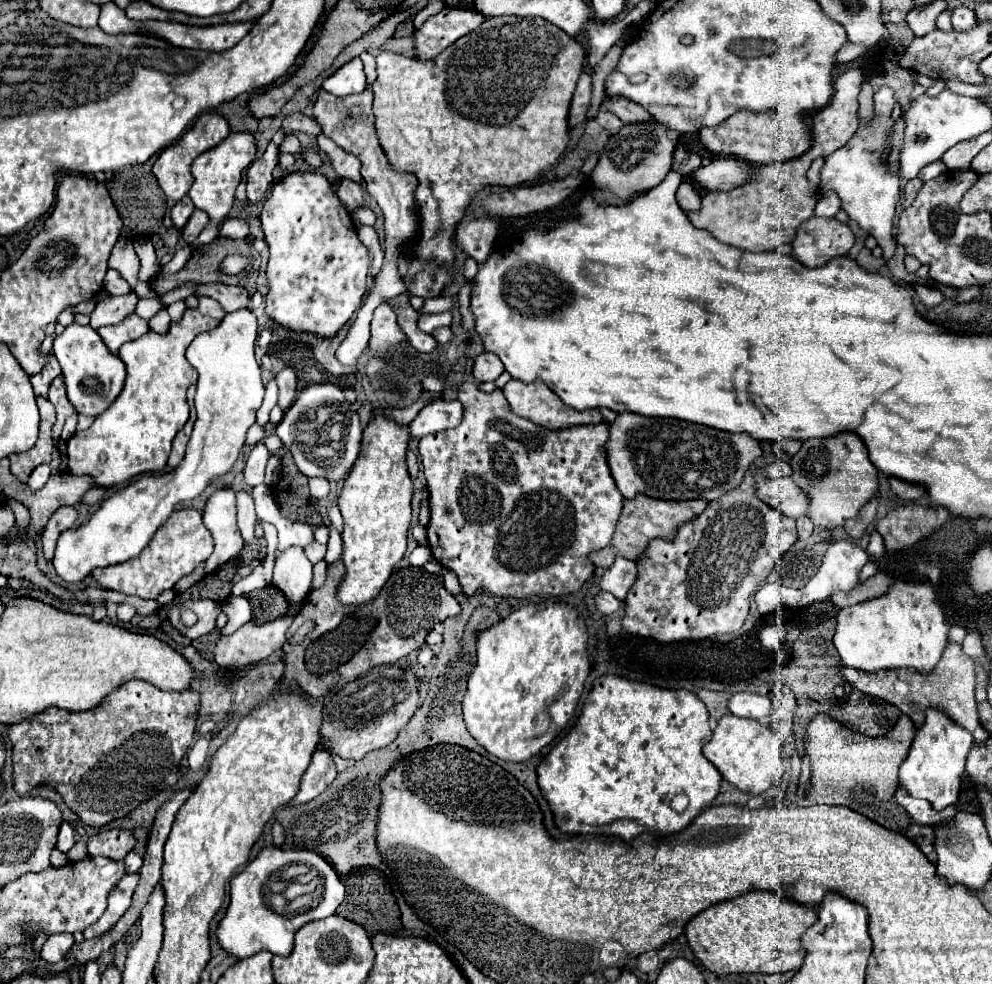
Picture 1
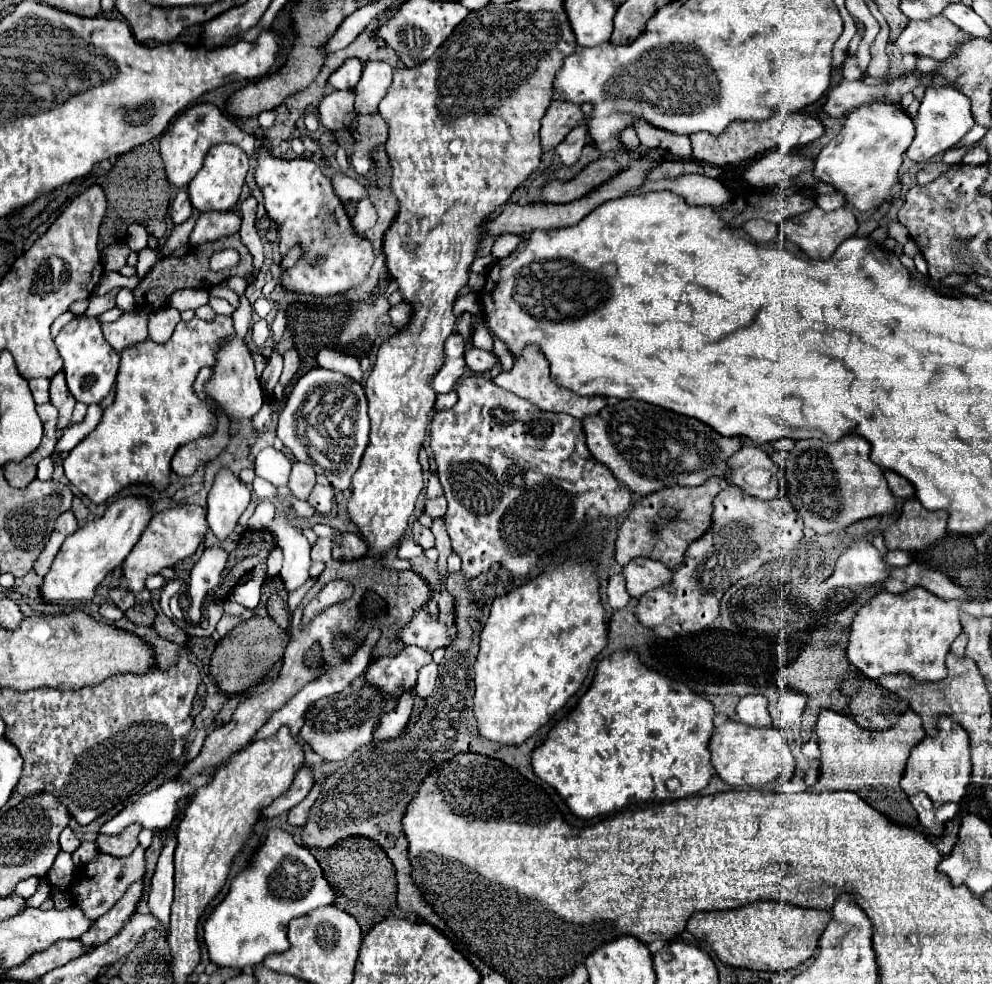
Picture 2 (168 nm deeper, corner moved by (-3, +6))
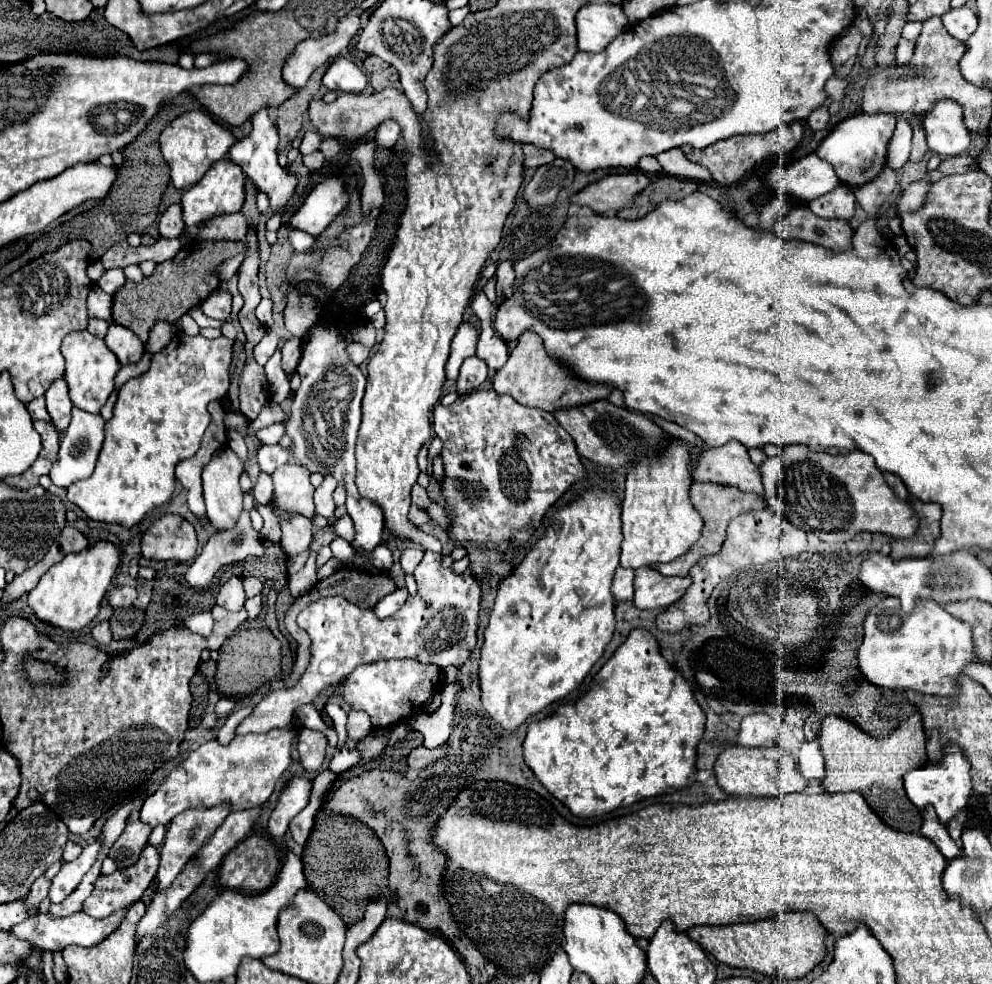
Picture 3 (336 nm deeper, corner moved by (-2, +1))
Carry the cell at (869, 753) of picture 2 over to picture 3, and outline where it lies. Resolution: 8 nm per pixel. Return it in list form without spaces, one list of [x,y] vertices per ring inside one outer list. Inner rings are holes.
[[[913,713],[891,735],[881,737],[881,739],[869,737],[853,723],[841,717],[829,715],[821,723],[819,743],[825,757],[825,779],[821,783],[825,791],[829,793],[857,791],[865,797],[869,807],[889,827],[897,831],[919,833],[921,829],[919,809],[907,799],[903,791],[903,775],[909,769],[915,769],[927,761],[925,733],[923,733],[923,723],[921,723],[919,713]]]

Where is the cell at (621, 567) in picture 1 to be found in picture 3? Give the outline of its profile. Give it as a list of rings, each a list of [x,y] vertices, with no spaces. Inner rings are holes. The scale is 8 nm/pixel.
[[[651,567],[635,569],[635,607],[659,609],[677,601],[689,587],[689,577],[663,577]]]

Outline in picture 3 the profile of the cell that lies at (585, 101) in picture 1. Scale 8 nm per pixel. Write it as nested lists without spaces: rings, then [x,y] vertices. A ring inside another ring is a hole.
[[[525,145],[523,147],[525,153],[525,167],[541,167],[547,163],[553,163],[555,153],[549,149],[541,149],[541,147],[533,147],[533,145]]]

